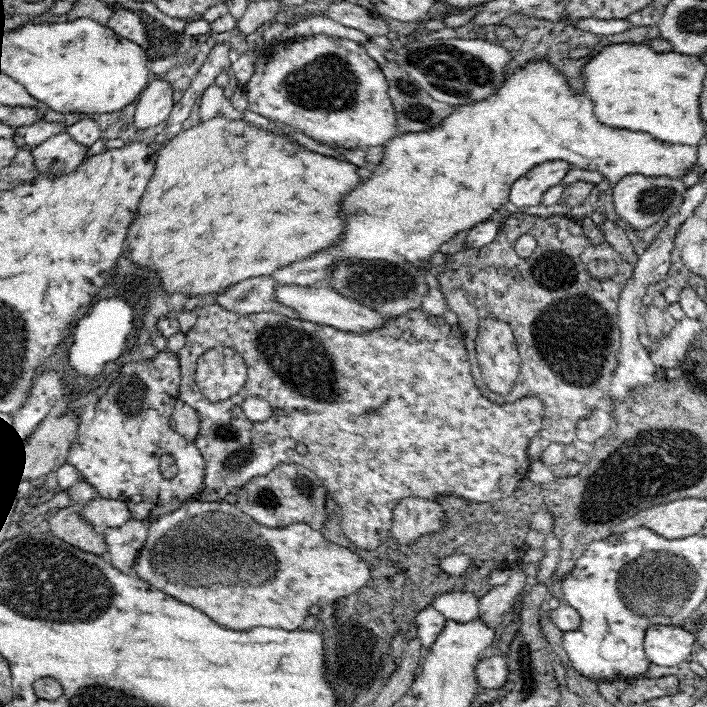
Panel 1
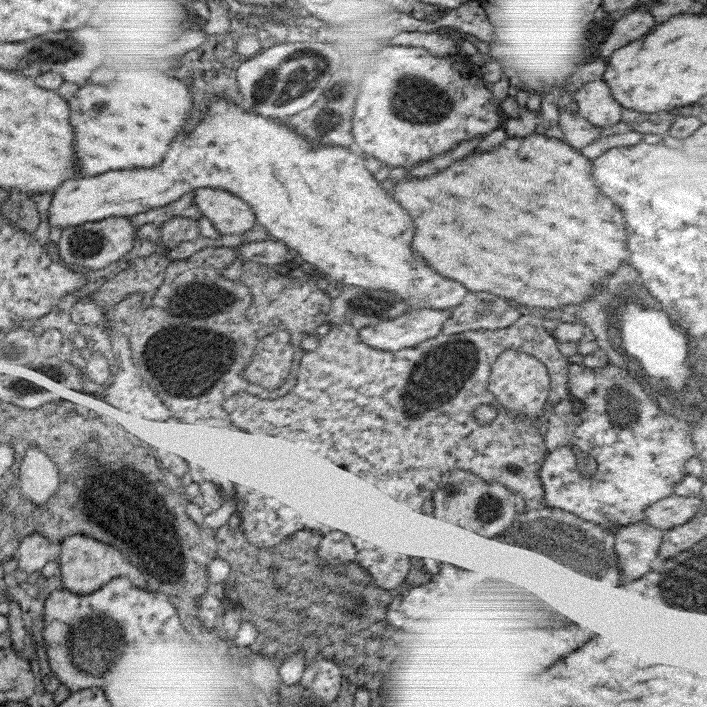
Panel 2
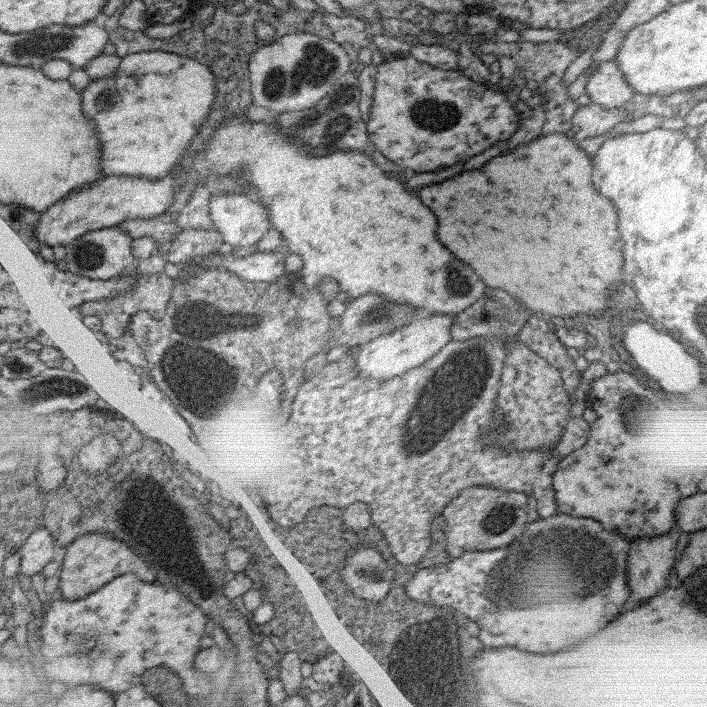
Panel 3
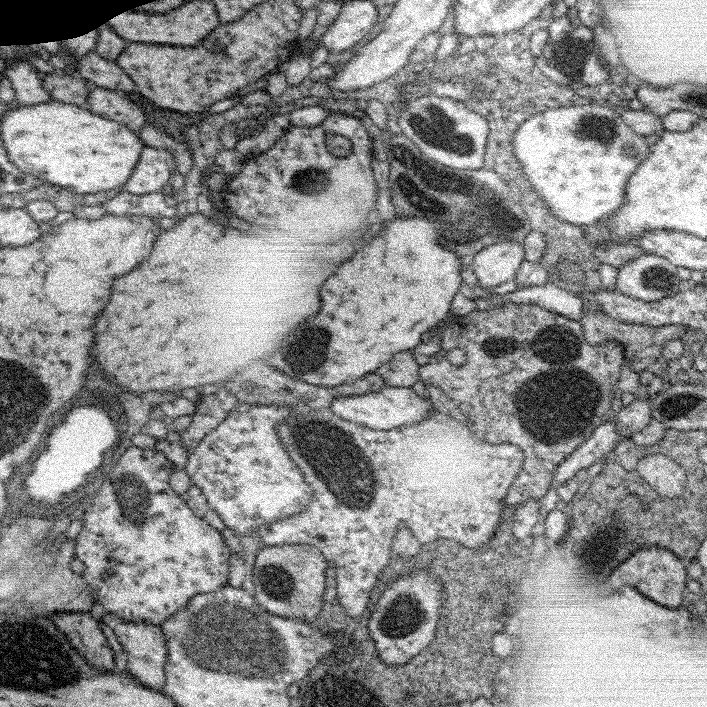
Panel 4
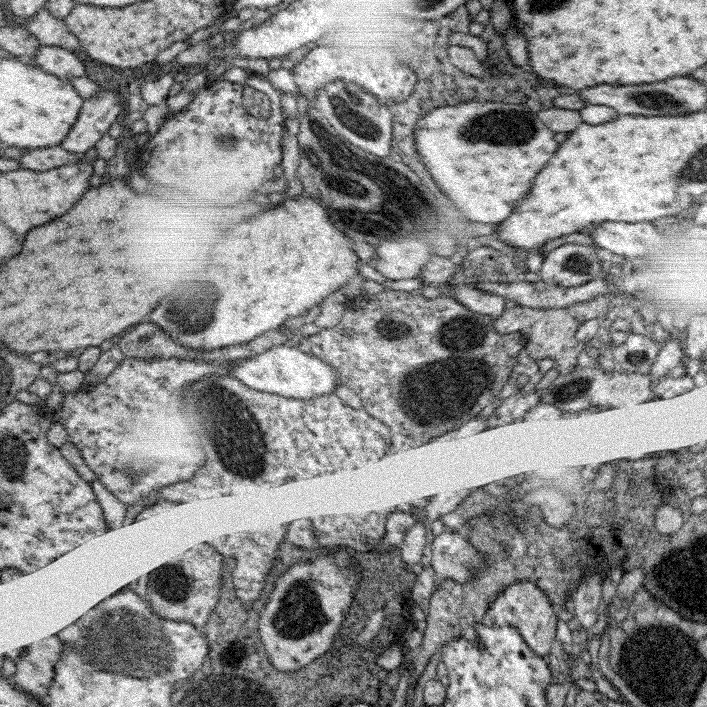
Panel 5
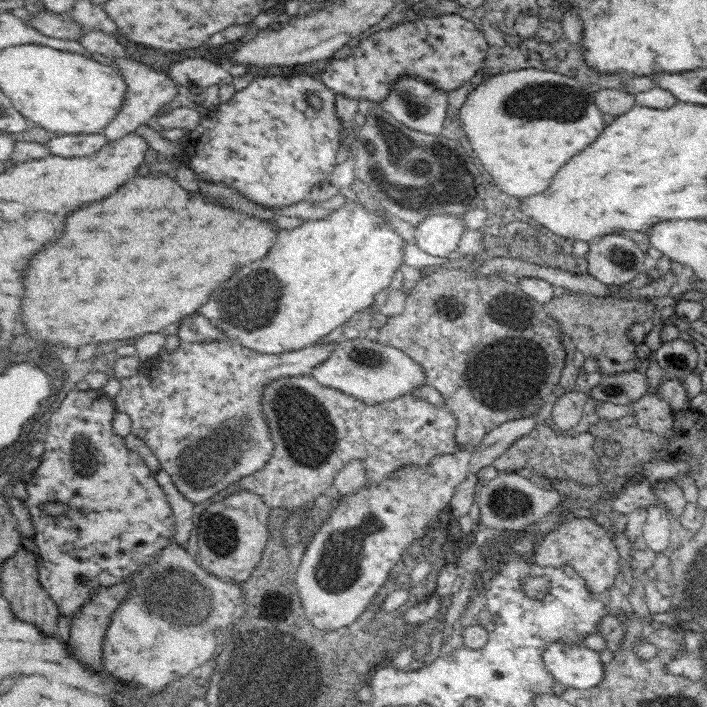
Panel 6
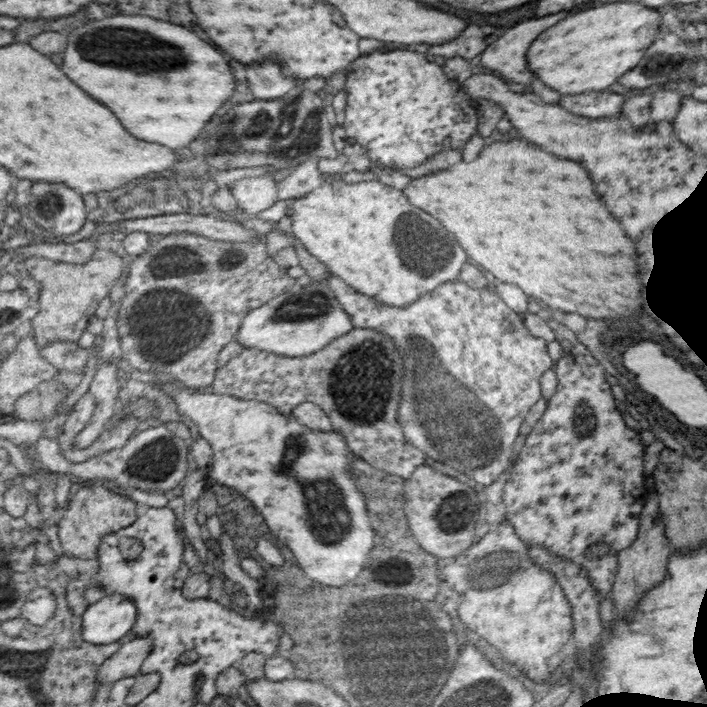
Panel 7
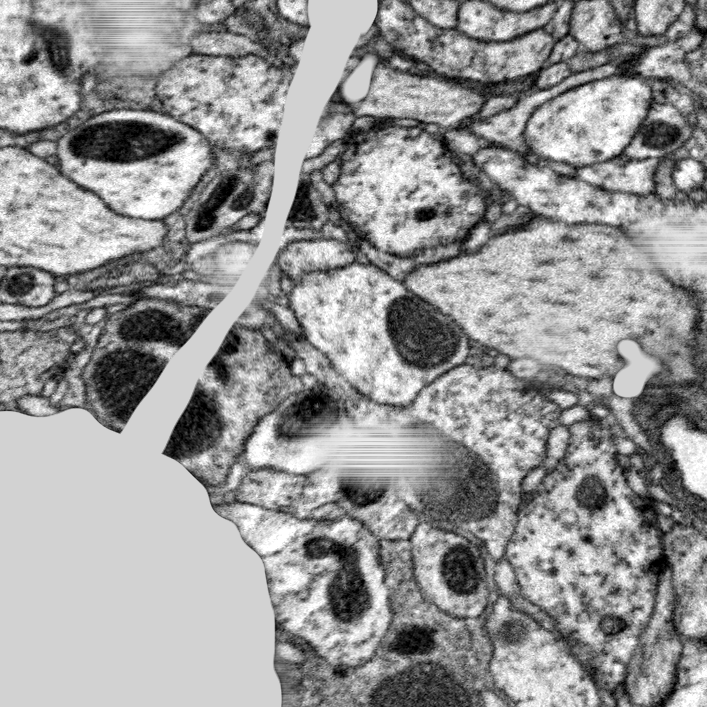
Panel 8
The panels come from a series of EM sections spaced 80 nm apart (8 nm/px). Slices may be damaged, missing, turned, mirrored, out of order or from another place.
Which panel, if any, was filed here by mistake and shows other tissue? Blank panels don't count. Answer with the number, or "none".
none

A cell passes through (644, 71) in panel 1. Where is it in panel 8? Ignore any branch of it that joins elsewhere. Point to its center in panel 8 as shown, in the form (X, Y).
(146, 162)

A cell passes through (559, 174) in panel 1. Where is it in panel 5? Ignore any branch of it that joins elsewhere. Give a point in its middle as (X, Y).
(396, 260)

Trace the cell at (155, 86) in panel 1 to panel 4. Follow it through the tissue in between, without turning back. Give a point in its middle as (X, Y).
(156, 168)

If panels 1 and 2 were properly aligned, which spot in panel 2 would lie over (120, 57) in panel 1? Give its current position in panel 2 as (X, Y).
(645, 55)

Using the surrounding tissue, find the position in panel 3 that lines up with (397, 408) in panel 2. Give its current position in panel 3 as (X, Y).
(405, 436)

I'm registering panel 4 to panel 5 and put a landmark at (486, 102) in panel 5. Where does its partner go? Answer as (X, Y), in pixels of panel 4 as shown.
(572, 104)

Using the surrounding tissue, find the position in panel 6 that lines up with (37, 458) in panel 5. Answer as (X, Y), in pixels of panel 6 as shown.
(108, 447)

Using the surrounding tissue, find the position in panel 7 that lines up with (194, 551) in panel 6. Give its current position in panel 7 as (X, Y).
(480, 522)

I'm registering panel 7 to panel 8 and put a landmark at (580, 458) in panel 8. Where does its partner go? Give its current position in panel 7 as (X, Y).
(574, 396)

